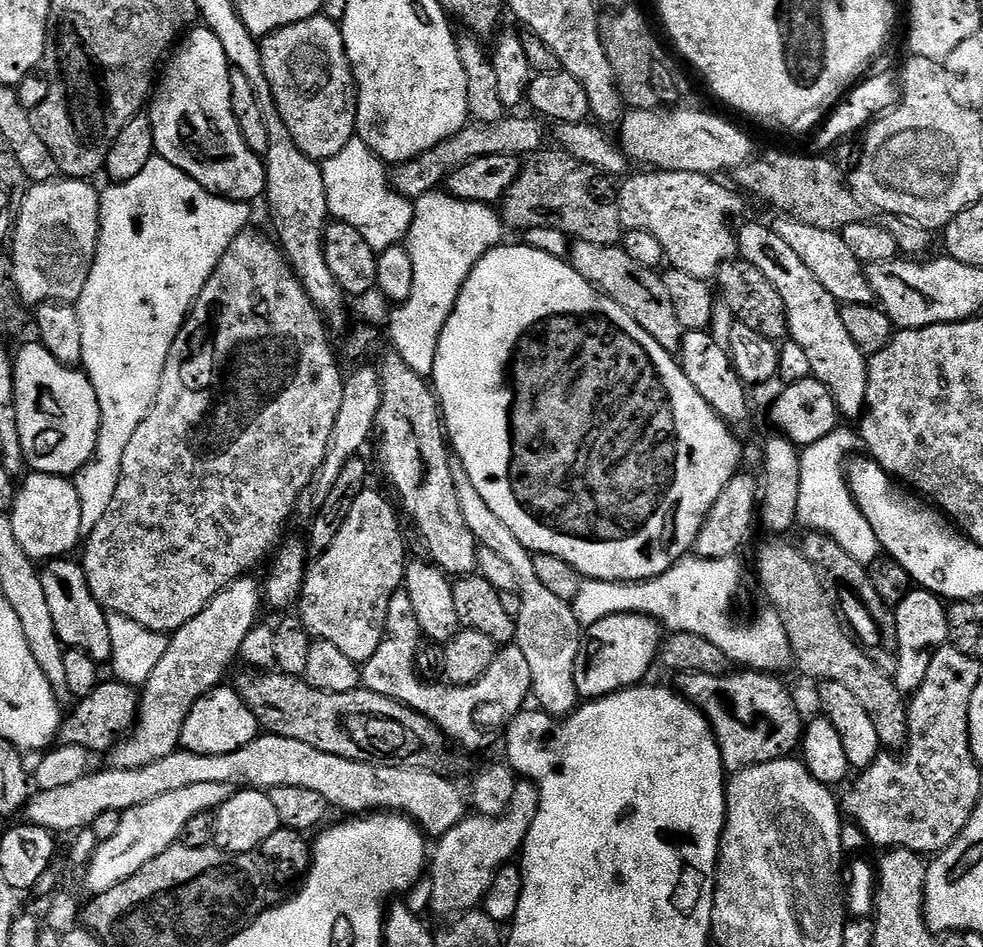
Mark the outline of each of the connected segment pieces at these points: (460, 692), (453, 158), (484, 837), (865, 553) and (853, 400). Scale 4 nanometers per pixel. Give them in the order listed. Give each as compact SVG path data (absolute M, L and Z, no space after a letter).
M398 591L394 598L390 598L390 610L386 610L386 626L384 637L374 650L374 658L370 658L362 665L363 687L370 689L374 694L382 694L399 704L405 704L410 710L430 718L443 730L445 736L453 745L461 744L468 752L484 752L492 748L496 743L501 743L502 737L508 731L508 724L518 713L525 711L527 700L532 696L532 679L530 678L530 666L526 663L526 657L515 642L501 647L496 653L496 662L486 677L488 684L488 696L468 696L469 689L464 686L453 686L447 682L429 682L423 680L416 672L416 647L422 639L422 633L418 626L418 617L414 614L414 605L410 602L410 594Z
M508 114L503 120L489 124L475 122L465 124L462 130L458 130L458 134L438 142L438 146L426 150L421 156L407 160L405 164L395 165L390 172L392 187L409 198L424 195L427 197L437 191L447 181L448 176L454 170L458 170L458 166L466 166L466 162L474 162L474 158L486 158L490 154L516 156L521 154L520 152L535 154L541 151L543 144L540 143L544 140L545 125L531 115L528 115L529 117L516 115L520 114Z
M527 778L517 779L514 798L510 798L510 806L506 806L503 814L465 815L458 826L454 826L454 830L446 830L446 834L435 841L436 853L432 860L430 856L433 913L455 917L483 905L497 872L511 861L508 859L515 852L517 855L523 849L526 834L530 834L530 826L534 826L534 818L538 818L539 801L540 791L535 784Z
M837 426L833 432L826 434L826 438L818 438L818 442L807 445L801 451L802 486L798 490L796 518L801 525L805 524L805 529L834 538L834 542L838 542L838 546L842 546L842 550L854 558L854 562L867 566L879 558L882 549L874 530L870 530L870 522L866 522L862 510L858 510L848 488L846 461L856 447L861 447L862 441L853 429L851 432L844 427L848 426Z
M767 223L744 224L738 228L738 252L743 259L749 260L782 294L782 302L786 302L786 318L788 319L788 336L806 350L806 358L810 361L812 376L830 390L836 403L836 411L853 422L861 419L866 402L866 386L868 385L868 362L854 346L854 338L850 338L846 325L840 317L841 305L806 270L806 262L794 254L794 250Z

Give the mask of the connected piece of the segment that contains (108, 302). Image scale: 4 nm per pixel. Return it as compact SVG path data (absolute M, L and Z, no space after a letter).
M157 156L153 157L136 177L130 178L124 184L113 183L108 187L112 188L103 189L100 192L100 233L98 234L94 266L90 270L90 278L86 278L86 286L82 290L80 299L74 305L78 318L82 322L82 358L80 364L94 386L94 394L98 394L98 406L100 407L98 446L94 450L92 460L86 462L86 466L82 466L82 470L74 477L74 483L78 490L78 502L82 502L82 533L84 534L92 532L94 526L98 526L98 522L102 522L102 518L106 515L106 509L110 507L110 501L114 499L114 490L118 490L118 478L122 474L122 457L126 454L126 446L129 444L130 438L134 438L134 430L138 430L138 426L142 426L146 414L152 409L152 403L156 401L158 386L162 382L162 370L166 366L166 358L170 354L170 346L174 342L174 338L178 338L178 334L188 317L188 311L192 309L192 304L198 298L198 294L202 294L206 282L210 282L210 274L214 274L222 254L226 254L230 242L234 242L234 238L249 227L248 219L252 216L253 208L251 203L227 200L221 196L215 196L213 192L207 192L201 184L194 182L194 178L190 178L183 170Z

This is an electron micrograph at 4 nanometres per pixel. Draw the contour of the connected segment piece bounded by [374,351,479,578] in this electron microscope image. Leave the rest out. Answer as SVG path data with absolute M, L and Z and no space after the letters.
M389 351L387 355L388 357L378 364L382 400L374 427L378 440L380 436L380 460L384 463L384 476L388 479L389 486L396 491L395 499L403 515L412 519L412 524L416 527L425 550L428 551L427 559L448 573L449 577L473 575L476 572L479 545L474 534L470 534L470 526L466 526L466 518L462 518L462 509L458 507L458 490L454 490L454 474L450 474L450 444L446 439L440 401L437 400L429 381L414 374L414 370L410 370L410 366L402 362L397 352Z

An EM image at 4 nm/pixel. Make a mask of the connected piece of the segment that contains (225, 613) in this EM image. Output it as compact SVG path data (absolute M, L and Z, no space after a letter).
M249 574L228 584L216 597L207 604L198 614L198 618L190 618L186 626L182 626L176 632L171 633L166 654L154 666L154 674L150 674L148 681L142 685L140 692L140 709L136 712L136 722L131 732L121 739L120 743L113 747L110 753L111 767L114 768L141 768L150 766L150 762L158 762L166 758L171 752L180 748L182 738L182 726L186 726L186 718L190 710L210 690L221 687L225 683L224 675L232 663L237 663L242 642L246 642L246 634L257 627L260 616L260 600L262 604L262 584L255 580L255 575Z

